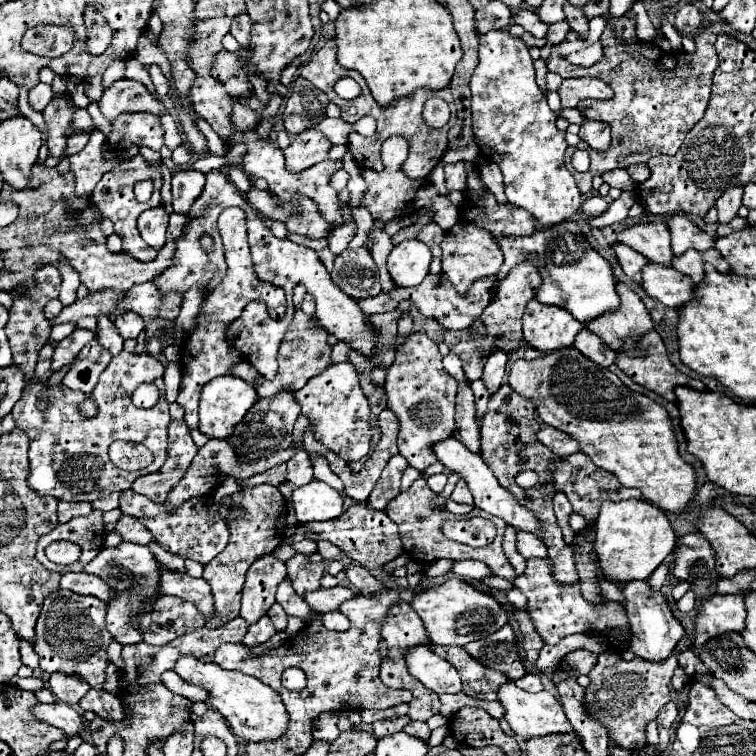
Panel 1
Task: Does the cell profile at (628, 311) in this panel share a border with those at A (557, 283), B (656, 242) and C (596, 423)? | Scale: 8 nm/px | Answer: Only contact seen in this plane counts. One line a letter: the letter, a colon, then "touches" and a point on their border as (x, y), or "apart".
A: touches (610, 310)
B: apart
C: apart

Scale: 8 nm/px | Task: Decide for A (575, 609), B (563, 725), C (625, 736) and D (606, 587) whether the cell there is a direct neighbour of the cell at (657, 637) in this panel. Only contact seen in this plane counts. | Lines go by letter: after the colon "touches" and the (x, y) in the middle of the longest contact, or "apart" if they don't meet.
A: touches (627, 624)
B: apart
C: touches (665, 659)
D: touches (623, 595)

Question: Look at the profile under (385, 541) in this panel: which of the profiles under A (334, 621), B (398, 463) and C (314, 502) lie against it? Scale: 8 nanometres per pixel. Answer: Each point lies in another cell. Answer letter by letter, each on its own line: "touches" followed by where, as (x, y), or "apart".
A: apart
B: touches (373, 507)
C: touches (326, 520)

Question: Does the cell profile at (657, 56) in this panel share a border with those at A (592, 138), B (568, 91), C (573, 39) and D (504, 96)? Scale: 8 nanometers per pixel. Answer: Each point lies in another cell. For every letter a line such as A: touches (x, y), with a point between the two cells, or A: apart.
A: touches (611, 133)
B: touches (598, 79)
C: touches (581, 65)
D: touches (570, 172)

